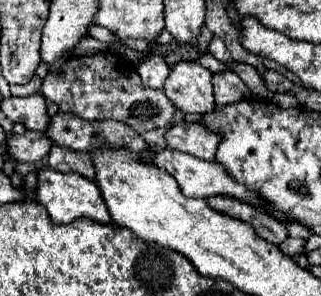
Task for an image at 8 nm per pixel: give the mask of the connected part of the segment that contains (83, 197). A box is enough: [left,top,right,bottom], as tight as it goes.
[37,168,113,224]

